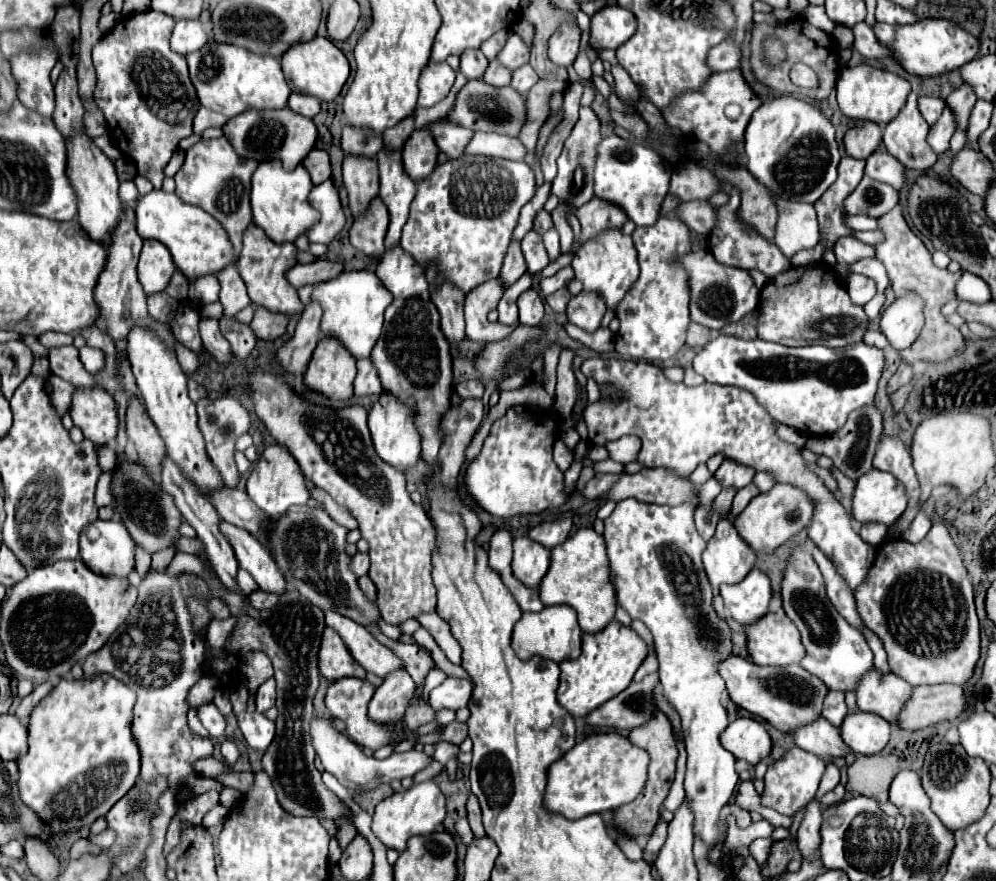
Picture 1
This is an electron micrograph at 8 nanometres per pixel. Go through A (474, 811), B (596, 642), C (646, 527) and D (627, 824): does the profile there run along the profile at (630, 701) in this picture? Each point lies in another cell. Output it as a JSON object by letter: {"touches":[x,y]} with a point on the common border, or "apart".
{"A":"apart","B":{"touches":[608,700]},"C":{"touches":[659,679]},"D":{"touches":[646,722]}}

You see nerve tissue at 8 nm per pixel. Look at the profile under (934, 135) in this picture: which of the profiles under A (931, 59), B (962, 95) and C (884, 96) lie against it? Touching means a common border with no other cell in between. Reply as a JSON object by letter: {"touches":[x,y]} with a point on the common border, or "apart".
{"A":"apart","B":{"touches":[952,118]},"C":"apart"}

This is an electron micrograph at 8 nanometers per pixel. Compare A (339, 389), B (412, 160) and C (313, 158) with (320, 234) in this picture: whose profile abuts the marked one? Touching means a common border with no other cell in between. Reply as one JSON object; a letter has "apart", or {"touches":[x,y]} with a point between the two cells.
{"A":"apart","B":"apart","C":{"touches":[322,182]}}

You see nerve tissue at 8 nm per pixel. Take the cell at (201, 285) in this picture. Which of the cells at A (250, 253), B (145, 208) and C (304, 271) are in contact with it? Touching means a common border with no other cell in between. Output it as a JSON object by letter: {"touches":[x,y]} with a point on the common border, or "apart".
{"A":"apart","B":{"touches":[202,276]},"C":"apart"}

